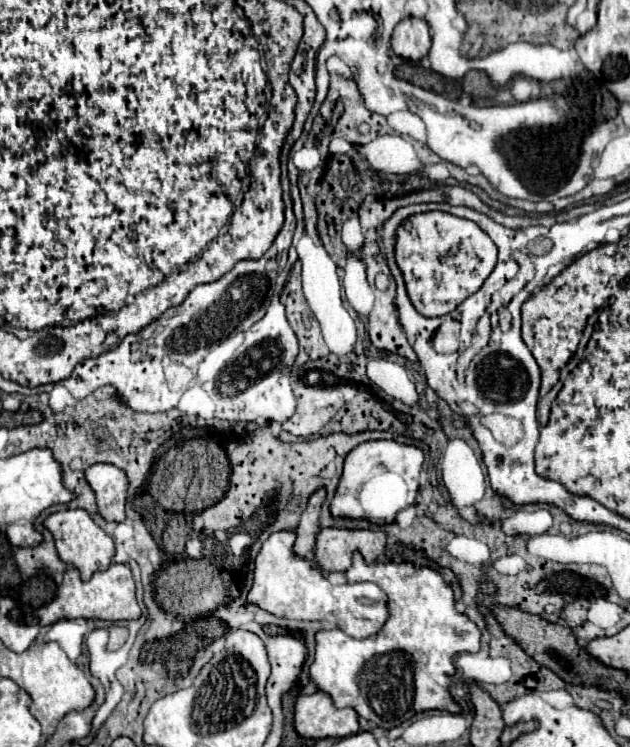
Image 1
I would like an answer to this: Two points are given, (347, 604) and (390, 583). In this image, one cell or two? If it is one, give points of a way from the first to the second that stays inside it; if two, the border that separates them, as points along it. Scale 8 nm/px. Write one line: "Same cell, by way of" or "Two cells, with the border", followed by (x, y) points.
Two cells, with the border (333, 627), (343, 630), (345, 634), (353, 638), (363, 639), (377, 634), (388, 618), (387, 597), (379, 585), (372, 582), (347, 583)

